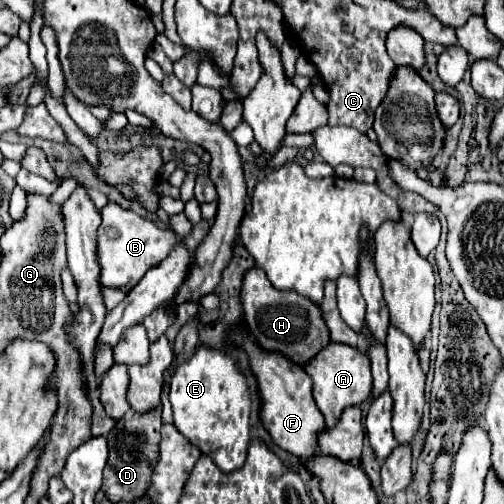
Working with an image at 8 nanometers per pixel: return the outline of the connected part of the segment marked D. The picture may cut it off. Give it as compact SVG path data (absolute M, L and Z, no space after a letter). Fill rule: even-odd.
M161 407L139 415L133 413L131 417L123 417L115 423L115 429L107 435L109 441L109 461L103 471L103 491L109 497L109 501L137 501L143 497L143 493L149 489L149 479L157 461L157 447L161 443ZM151 461L151 469L149 469Z

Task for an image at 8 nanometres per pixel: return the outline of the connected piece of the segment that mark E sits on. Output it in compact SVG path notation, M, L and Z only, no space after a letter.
M197 345L195 353L177 367L171 379L169 399L173 405L175 427L205 455L209 455L221 471L231 473L243 467L251 441L251 397L249 381L239 369L237 359L233 359L227 351Z

